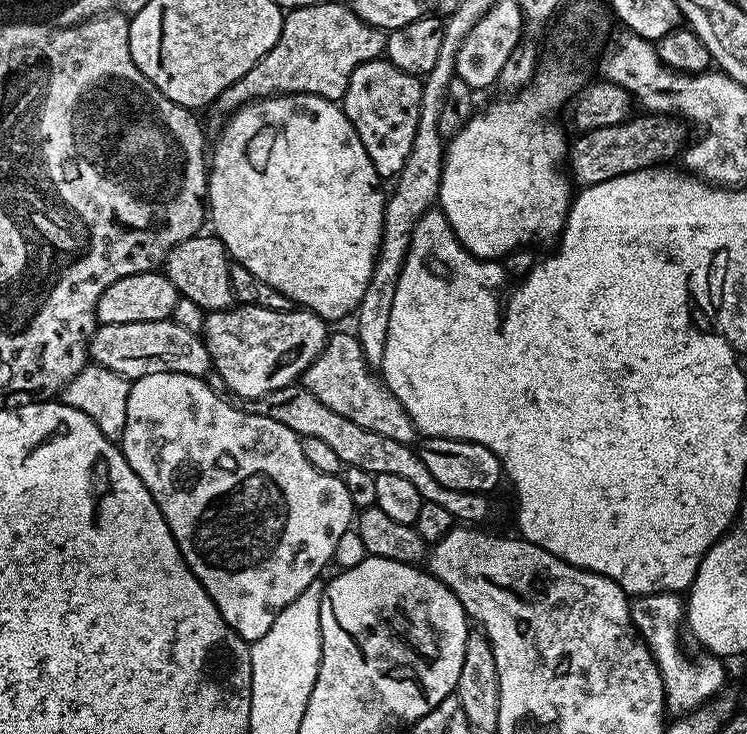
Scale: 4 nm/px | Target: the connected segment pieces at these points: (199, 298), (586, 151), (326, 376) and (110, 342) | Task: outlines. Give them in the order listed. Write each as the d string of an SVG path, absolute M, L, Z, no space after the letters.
M197 234L174 246L165 256L162 270L181 297L196 302L205 313L233 307L234 293L229 278L231 261L223 242L214 234Z
M640 114L618 126L602 126L598 130L581 132L568 149L567 171L580 188L589 188L598 182L610 182L610 178L618 178L622 174L655 168L663 165L663 160L672 160L675 156L677 159L683 153L686 147L684 128L685 121L675 116Z
M333 331L329 335L316 361L305 370L302 386L310 390L322 406L342 414L342 418L350 418L350 422L358 422L358 426L366 426L366 430L374 430L403 444L412 444L417 439L418 433L412 425L410 414L402 410L402 402L394 398L383 379L366 362L366 354L362 354L355 331Z
M172 318L155 322L100 324L89 344L89 357L93 363L122 374L130 382L146 374L162 372L184 373L202 378L212 368L203 337L190 332Z

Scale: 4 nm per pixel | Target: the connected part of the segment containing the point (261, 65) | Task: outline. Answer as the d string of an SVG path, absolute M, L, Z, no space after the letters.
M347 3L293 8L284 17L284 25L278 34L278 42L238 82L230 85L218 101L219 107L235 110L242 104L262 100L265 96L303 94L321 96L333 102L343 101L346 86L350 86L350 74L371 60L384 56L388 41L381 28L370 26L354 14Z

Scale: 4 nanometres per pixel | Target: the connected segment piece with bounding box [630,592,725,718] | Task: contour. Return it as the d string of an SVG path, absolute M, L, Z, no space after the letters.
M655 592L654 594L650 594L649 596L638 596L635 597L631 601L630 607L632 609L632 625L636 627L637 632L639 632L641 638L644 639L644 644L650 650L650 654L654 658L654 662L658 666L658 670L660 671L660 677L662 678L662 682L664 683L664 702L667 708L667 711L671 713L673 717L679 718L682 716L688 715L689 712L692 712L695 708L701 708L703 704L708 703L709 700L712 699L713 696L719 696L721 693L725 691L724 688L724 664L725 661L721 659L719 656L714 656L711 654L700 654L700 657L697 660L687 660L684 657L684 652L680 649L680 628L682 632L682 625L686 620L686 604L683 599L677 593L674 592Z

